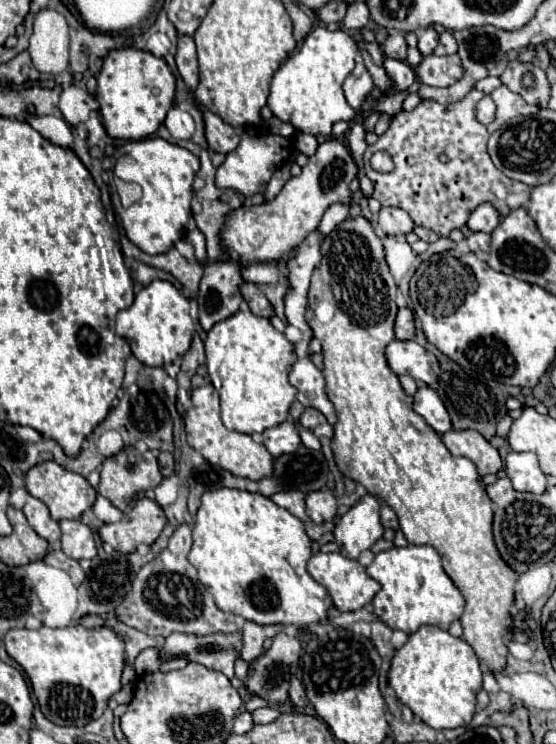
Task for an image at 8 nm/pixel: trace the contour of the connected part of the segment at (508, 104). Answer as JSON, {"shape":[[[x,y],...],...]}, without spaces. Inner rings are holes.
{"shape":[[[499,86],[491,92],[493,102],[497,104],[497,118],[493,124],[483,126],[475,120],[475,106],[483,98],[483,92],[471,90],[469,96],[455,104],[437,104],[437,102],[419,102],[411,112],[401,110],[391,118],[389,128],[379,136],[379,140],[367,148],[363,156],[363,166],[367,178],[373,182],[373,198],[383,206],[393,206],[405,210],[417,226],[429,228],[447,236],[453,228],[463,228],[469,214],[483,202],[489,202],[499,212],[499,218],[505,218],[511,210],[517,210],[529,200],[529,186],[517,180],[509,180],[499,172],[489,154],[487,140],[489,136],[513,116],[533,116],[537,106],[527,104],[509,88]],[[385,150],[395,164],[395,170],[389,174],[375,172],[369,166],[373,152]],[[439,154],[447,154],[447,162],[439,162]]]}

